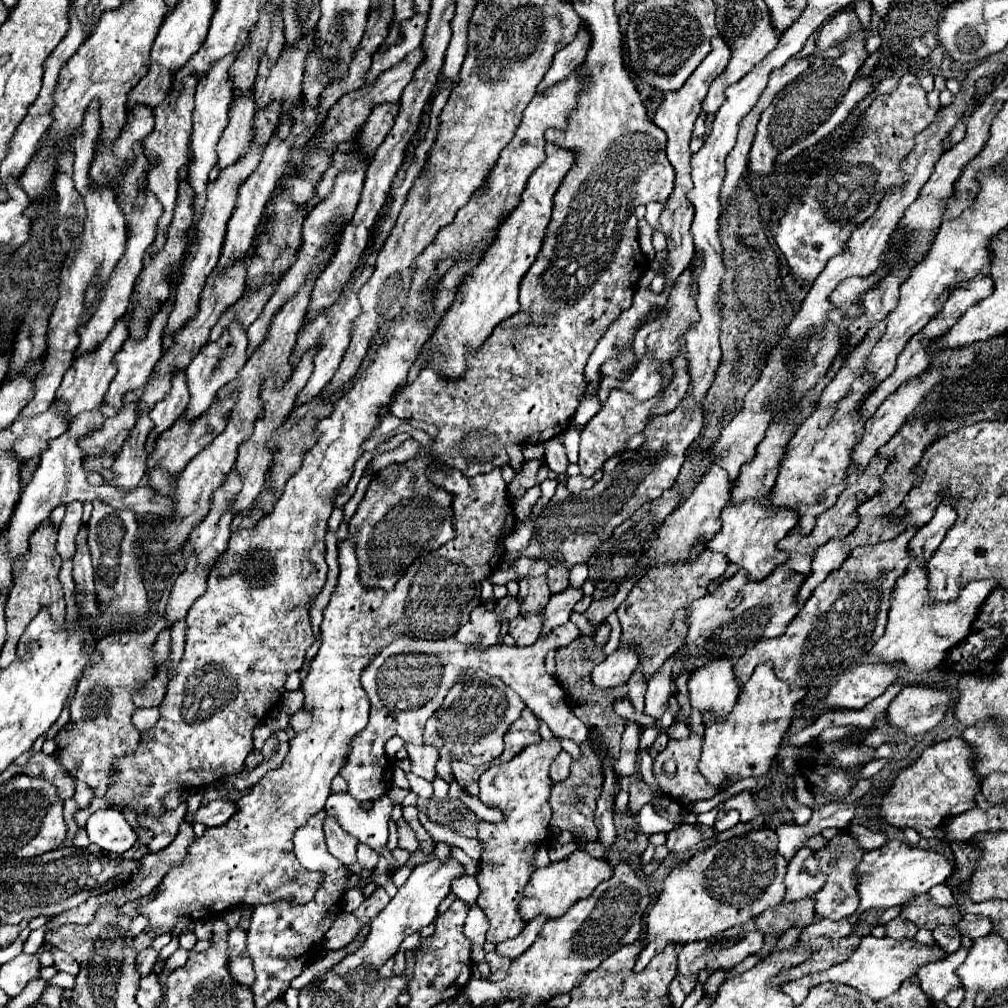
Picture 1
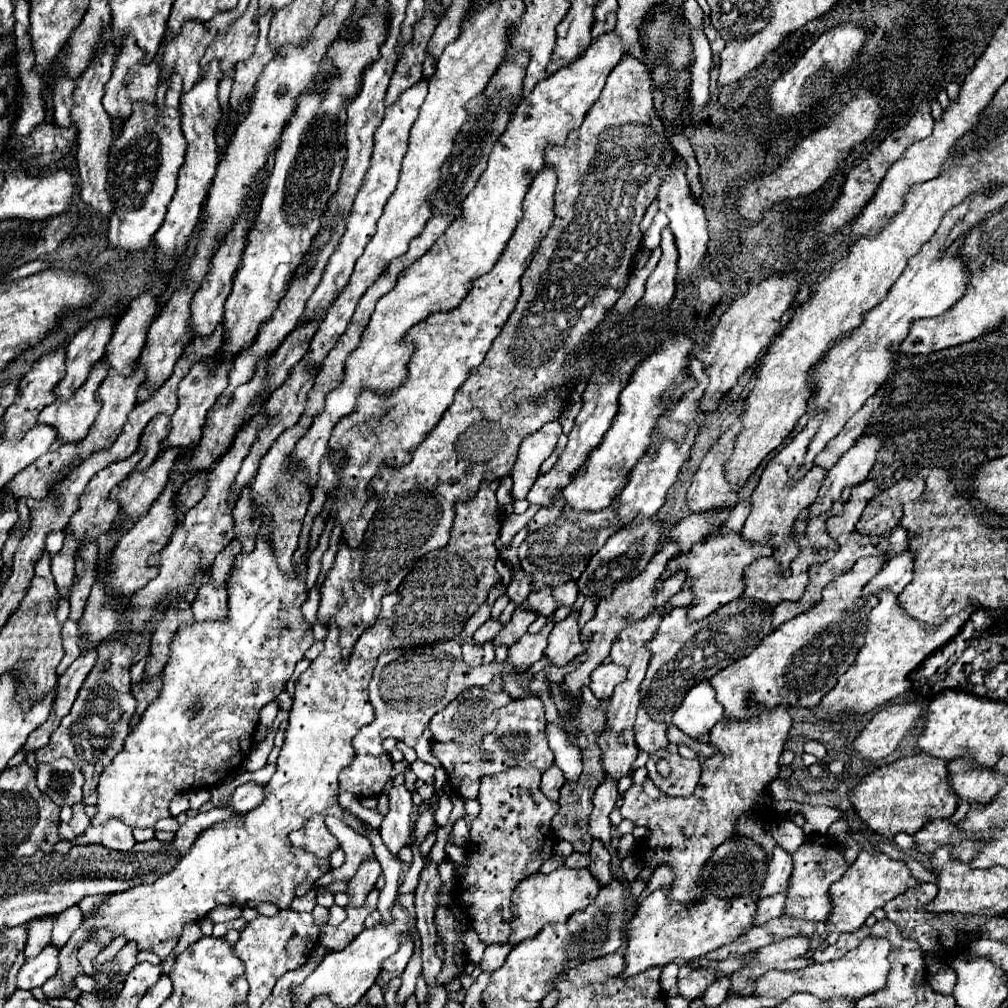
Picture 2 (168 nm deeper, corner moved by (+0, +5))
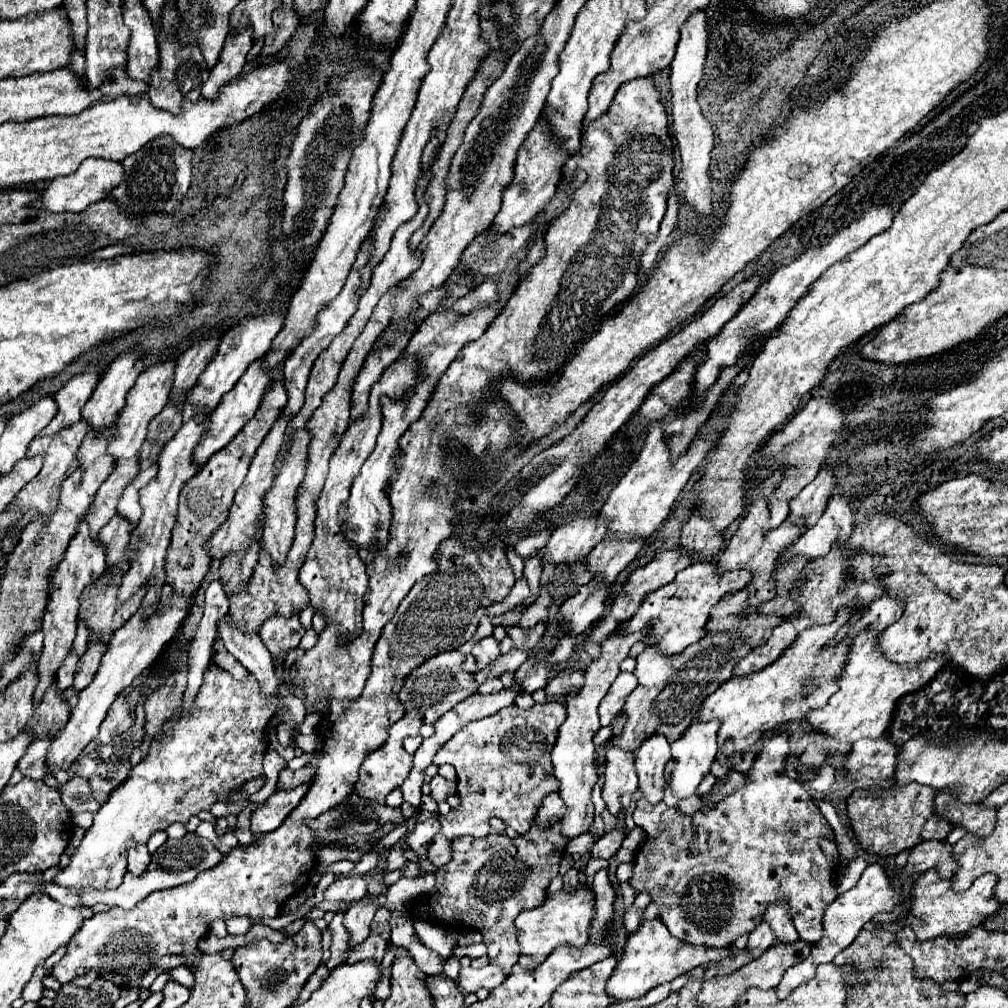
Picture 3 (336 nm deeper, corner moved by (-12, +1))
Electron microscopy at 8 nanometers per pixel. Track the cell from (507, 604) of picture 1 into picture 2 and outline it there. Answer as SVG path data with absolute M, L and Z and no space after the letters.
M498 619L486 621L486 623L484 623L482 627L478 627L478 631L474 633L474 645L484 645L484 643L492 641L492 639L498 635L500 629L502 629L502 623L500 623Z

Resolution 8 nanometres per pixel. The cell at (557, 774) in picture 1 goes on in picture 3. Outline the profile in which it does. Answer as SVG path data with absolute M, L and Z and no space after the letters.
M558 793L546 795L542 799L542 807L540 807L540 813L538 813L538 823L542 827L544 825L550 825L550 821L558 821L564 813L566 813L566 805L562 803L560 795Z

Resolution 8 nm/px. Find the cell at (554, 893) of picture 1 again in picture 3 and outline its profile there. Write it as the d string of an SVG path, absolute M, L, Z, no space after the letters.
M578 885L576 891L562 891L556 895L548 895L546 901L540 907L534 907L530 911L522 911L516 917L516 929L518 929L518 945L522 949L520 953L520 965L524 969L536 967L560 945L572 945L582 949L588 943L590 927L596 911L596 895L590 885Z

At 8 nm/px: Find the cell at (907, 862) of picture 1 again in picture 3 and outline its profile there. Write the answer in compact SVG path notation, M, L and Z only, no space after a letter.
M870 863L860 881L846 893L842 893L828 909L826 909L826 915L824 915L824 929L826 929L826 937L822 937L816 945L814 945L814 951L810 951L808 959L804 959L802 963L798 963L794 969L786 971L784 979L780 981L778 985L778 999L786 999L786 995L790 995L790 991L794 987L798 987L800 983L808 981L808 979L814 979L814 973L818 969L818 965L822 963L828 963L832 961L840 951L844 951L858 935L858 931L870 921L874 919L878 913L892 913L896 909L896 905L902 905L908 901L908 895L904 893L904 889L896 891L890 877L886 875L886 869L880 865L880 863Z

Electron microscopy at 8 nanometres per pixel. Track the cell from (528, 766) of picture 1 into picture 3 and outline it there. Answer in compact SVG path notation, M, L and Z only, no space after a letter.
M532 821L526 835L510 839L508 835L492 833L484 838L458 837L452 843L452 859L444 867L422 867L422 875L428 871L438 873L438 895L434 909L430 909L428 921L446 925L450 929L476 929L482 933L488 945L488 957L510 973L512 965L520 957L516 941L514 919L526 909L538 907L546 899L552 877L558 875L562 851L568 837L562 835L562 823L554 821L548 827L540 827Z

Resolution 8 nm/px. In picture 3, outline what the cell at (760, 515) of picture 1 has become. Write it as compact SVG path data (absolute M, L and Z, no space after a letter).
M696 561L688 565L686 569L678 571L676 579L658 591L652 591L646 595L642 607L636 611L636 615L626 623L626 631L640 631L646 625L652 625L650 635L646 641L650 645L658 645L664 655L676 655L682 653L688 645L702 639L706 631L706 623L710 619L712 607L716 607L726 595L746 587L752 579L752 571L746 569L734 569L734 571L718 571L716 561Z

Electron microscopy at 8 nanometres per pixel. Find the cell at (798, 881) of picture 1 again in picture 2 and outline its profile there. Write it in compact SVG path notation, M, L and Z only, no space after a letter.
M780 893L780 895L774 895L770 899L760 899L758 901L758 911L756 911L756 917L754 917L754 925L764 925L768 923L770 919L776 919L782 915L782 905L784 905L784 899L786 899L786 893Z

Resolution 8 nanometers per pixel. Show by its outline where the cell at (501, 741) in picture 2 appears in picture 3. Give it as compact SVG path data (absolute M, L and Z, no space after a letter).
M536 703L530 709L510 705L486 719L468 723L442 749L436 751L432 763L450 763L458 775L458 795L462 805L458 811L440 815L442 829L428 847L428 859L442 867L450 861L450 843L456 837L486 837L490 833L488 819L498 817L516 833L530 829L542 797L558 791L550 751L554 747L558 727L566 719L566 707L558 703Z

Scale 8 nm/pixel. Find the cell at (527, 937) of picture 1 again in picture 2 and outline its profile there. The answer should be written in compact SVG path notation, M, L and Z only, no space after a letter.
M506 943L506 945L490 945L490 947L486 947L484 957L482 957L482 961L478 963L480 969L482 969L482 971L488 971L488 973L500 969L500 967L504 965L504 959L506 959L506 955L510 953L510 949L512 949L510 943Z

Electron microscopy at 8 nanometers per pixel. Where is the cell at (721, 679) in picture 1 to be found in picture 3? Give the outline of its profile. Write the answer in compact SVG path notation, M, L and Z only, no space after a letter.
M718 719L694 721L680 739L672 741L672 757L678 761L672 771L672 791L678 799L694 795L702 777L710 771L716 757Z

